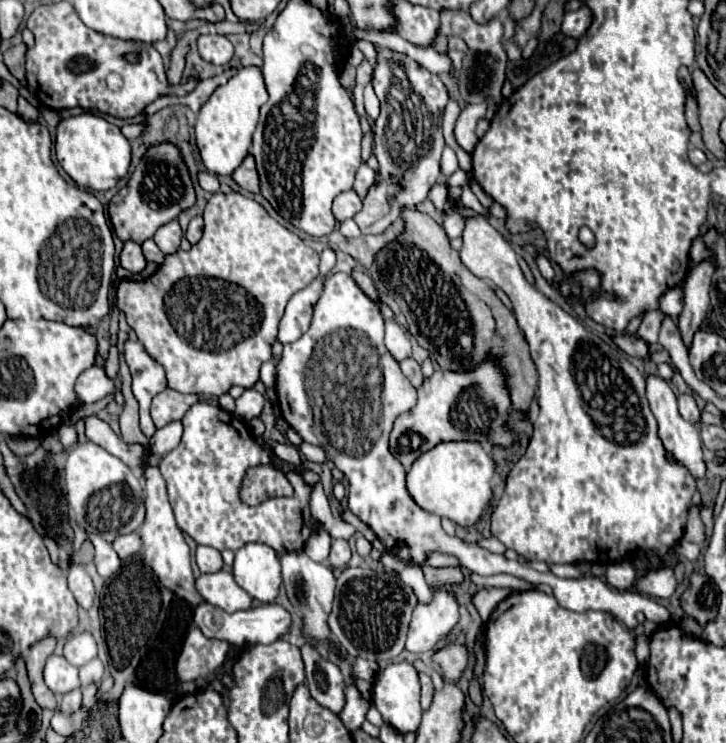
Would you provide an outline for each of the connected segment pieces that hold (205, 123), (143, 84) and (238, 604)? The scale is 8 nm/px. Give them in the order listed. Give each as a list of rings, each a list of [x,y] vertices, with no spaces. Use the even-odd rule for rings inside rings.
[[[243,67],[225,85],[221,85],[201,107],[195,123],[195,135],[201,161],[209,173],[231,175],[241,165],[241,161],[249,153],[253,133],[259,121],[259,109],[265,101],[267,101],[267,91],[261,69]]]
[[[69,1],[37,7],[27,19],[27,27],[35,35],[35,45],[27,51],[25,63],[27,87],[49,109],[87,107],[117,119],[133,119],[159,95],[175,95],[175,89],[167,81],[161,55],[153,45],[105,37],[85,27]],[[111,73],[123,79],[117,91],[107,85]]]
[[[229,571],[203,573],[195,579],[195,587],[203,601],[225,609],[227,613],[235,613],[251,607],[251,597],[235,583]]]

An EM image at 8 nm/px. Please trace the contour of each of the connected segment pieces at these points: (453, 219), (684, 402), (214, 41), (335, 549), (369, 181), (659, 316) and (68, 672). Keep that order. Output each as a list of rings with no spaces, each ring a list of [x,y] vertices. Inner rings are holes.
[[[445,215],[443,229],[445,229],[445,233],[447,233],[449,239],[461,237],[461,231],[463,231],[463,219],[461,219],[459,215]]]
[[[683,393],[683,395],[679,395],[677,401],[679,401],[679,413],[681,413],[681,417],[687,419],[689,423],[699,423],[699,407],[697,407],[693,395]]]
[[[199,35],[197,49],[205,61],[217,67],[227,65],[233,57],[233,45],[225,35]]]
[[[335,539],[331,543],[331,555],[329,555],[329,565],[333,569],[345,569],[347,563],[351,559],[351,551],[349,551],[349,543],[345,539]]]
[[[363,163],[363,165],[359,167],[359,171],[357,171],[353,191],[355,191],[361,199],[365,199],[365,195],[367,195],[367,191],[369,191],[369,187],[371,187],[373,183],[375,183],[375,171]]]
[[[661,309],[647,311],[643,321],[641,321],[641,327],[639,327],[637,335],[647,343],[657,343],[657,335],[659,335],[659,327],[661,327],[663,317],[665,317],[665,313]]]
[[[51,655],[47,659],[47,665],[45,665],[45,685],[57,693],[57,695],[63,695],[63,693],[69,693],[73,689],[79,687],[79,675],[77,675],[77,667],[73,667],[65,657],[57,657],[57,655]]]

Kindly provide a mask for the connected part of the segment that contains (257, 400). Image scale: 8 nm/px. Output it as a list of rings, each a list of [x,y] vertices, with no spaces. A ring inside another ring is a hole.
[[[245,389],[245,393],[239,399],[235,399],[235,411],[233,411],[233,415],[237,419],[241,419],[243,423],[249,423],[253,417],[261,415],[263,405],[265,405],[265,397],[259,391]]]

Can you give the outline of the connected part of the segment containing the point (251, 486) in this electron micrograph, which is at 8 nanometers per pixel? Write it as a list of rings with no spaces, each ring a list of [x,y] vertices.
[[[271,465],[249,467],[241,483],[241,501],[245,505],[259,505],[271,495],[293,495],[293,487],[285,473]]]

